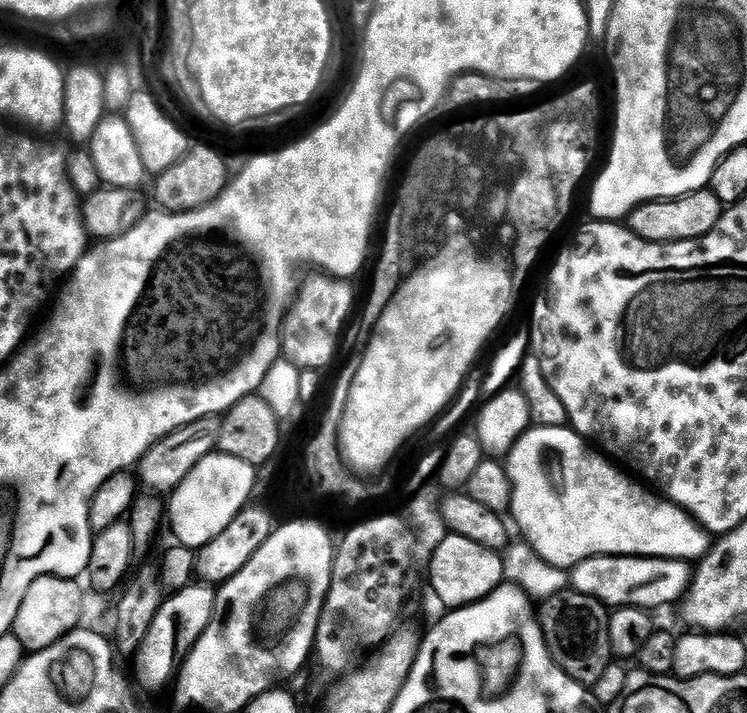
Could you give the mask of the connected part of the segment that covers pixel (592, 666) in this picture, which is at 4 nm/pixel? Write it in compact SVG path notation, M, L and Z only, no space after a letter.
M575 590L564 591L564 610L557 596L554 597L554 602L550 602L550 606L544 603L539 605L540 629L544 631L544 641L548 644L553 660L565 674L579 684L595 686L598 678L602 678L609 664L613 663L608 633L609 615L609 609L603 602Z

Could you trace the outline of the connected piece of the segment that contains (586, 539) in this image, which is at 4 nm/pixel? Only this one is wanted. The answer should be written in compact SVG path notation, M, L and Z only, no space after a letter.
M532 426L528 431L532 436L523 432L506 457L508 480L511 484L510 515L516 519L516 524L524 535L521 537L546 562L571 570L595 556L654 556L658 560L696 562L708 553L709 533L684 509L667 498L661 498L647 487L639 488L631 475L623 476L619 472L621 469L607 455L597 451L571 426Z

